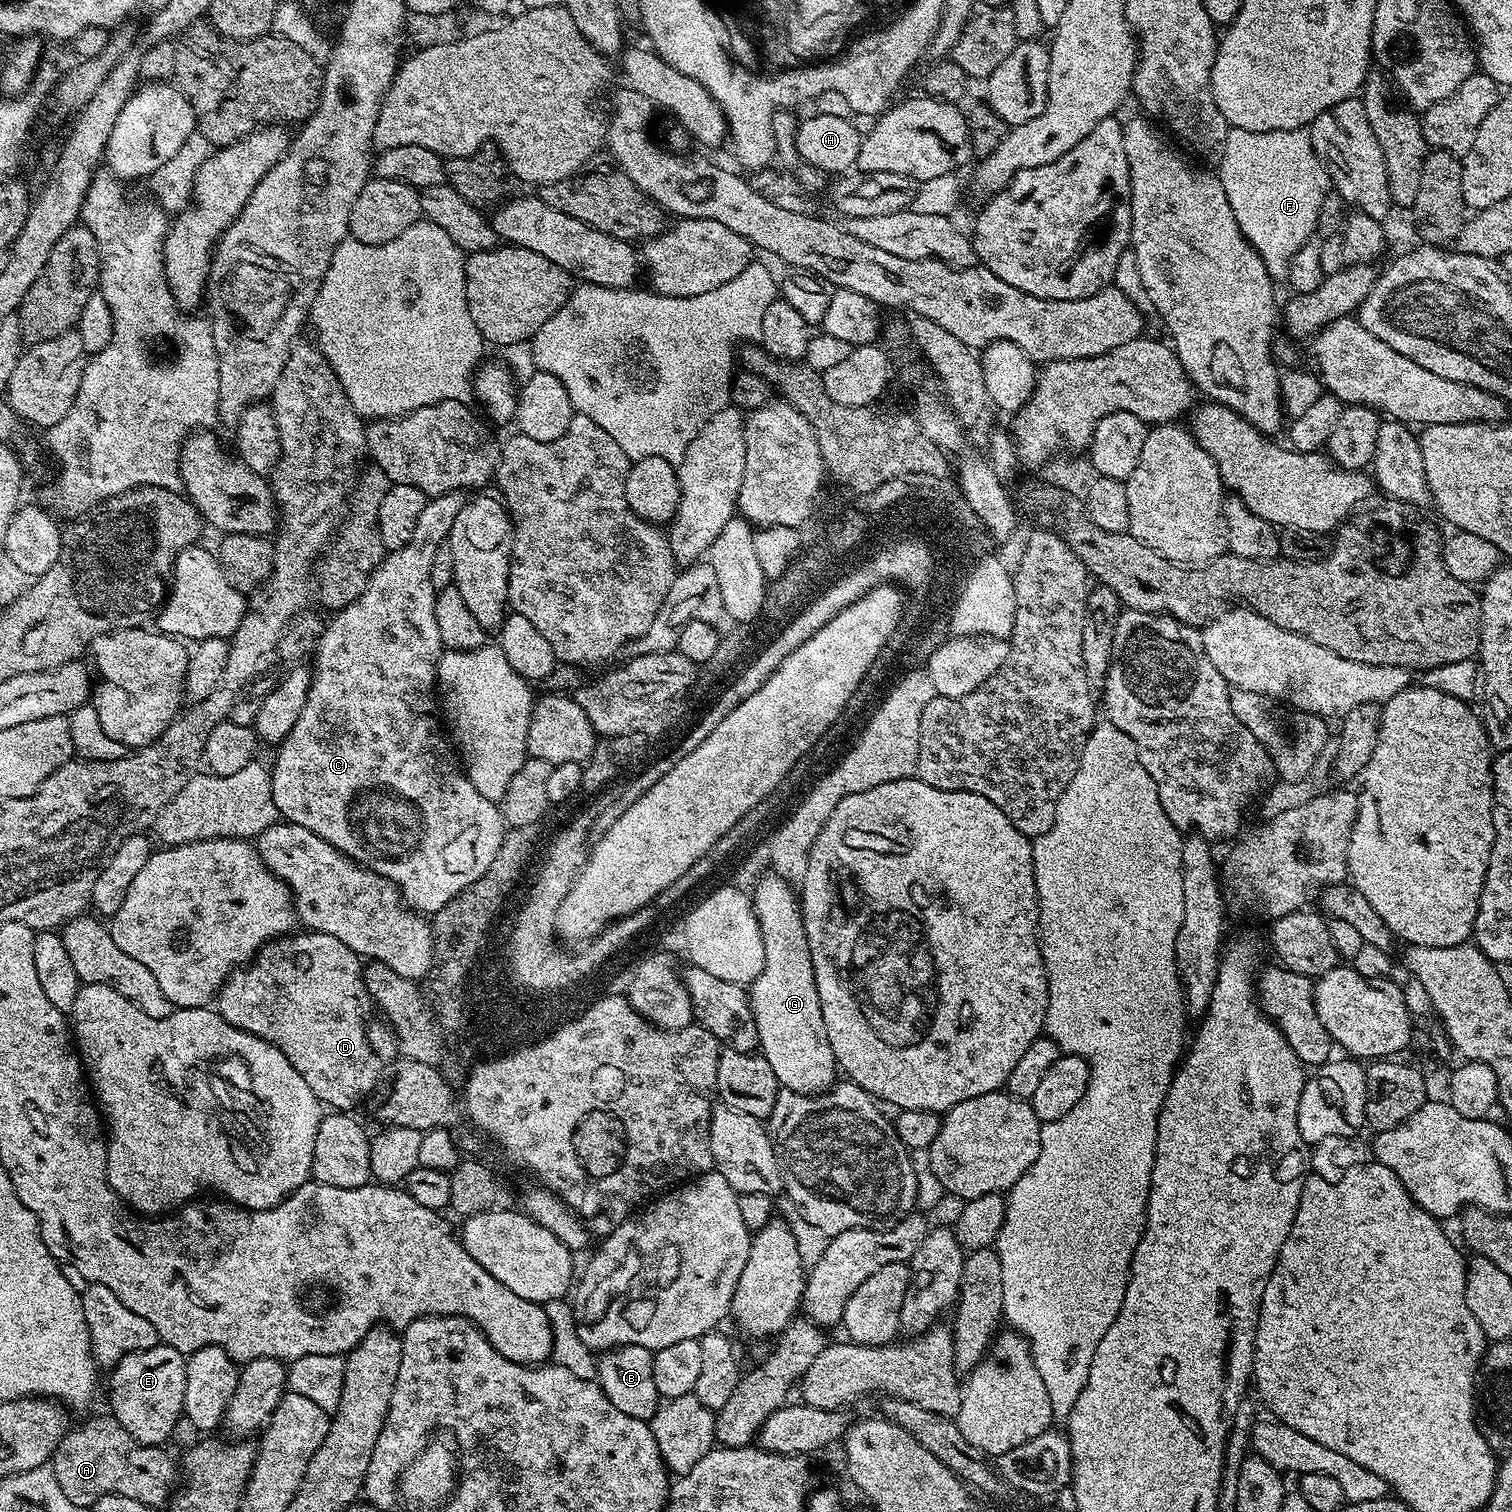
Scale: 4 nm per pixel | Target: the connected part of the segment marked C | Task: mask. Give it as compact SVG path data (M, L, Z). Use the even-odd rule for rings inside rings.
M463 491L447 492L442 496L429 499L427 506L418 517L418 526L414 526L414 538L406 542L398 550L388 552L381 564L372 571L366 590L350 606L339 609L331 621L325 623L320 633L318 647L315 649L316 668L311 669L312 685L306 694L306 706L302 706L302 714L298 714L298 722L294 722L294 730L279 745L276 765L271 765L272 793L277 813L287 823L306 826L318 838L330 842L344 856L351 858L355 864L369 868L374 874L386 878L400 889L403 903L407 907L421 913L431 914L446 906L452 898L470 886L475 879L480 879L487 873L487 868L494 861L502 846L506 825L504 813L498 807L497 801L487 800L470 782L467 771L462 767L445 729L442 727L442 716L438 711L438 692L436 682L436 667L442 653L445 651L442 638L438 638L438 621L434 618L434 602L437 589L430 582L430 566L434 563L434 554L447 541L454 526L454 518L464 509L466 496Z

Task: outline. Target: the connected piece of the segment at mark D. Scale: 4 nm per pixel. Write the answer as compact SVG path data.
M300 930L295 934L289 934L268 941L268 943L252 957L249 963L237 968L236 971L225 980L219 992L216 993L214 1008L215 1011L219 1012L223 1020L230 1022L230 1026L234 1026L243 1032L254 1034L258 1038L262 1038L267 1044L273 1044L275 1048L282 1050L282 1054L286 1054L290 1066L294 1066L294 1070L298 1074L302 1074L302 1078L306 1078L306 1086L310 1086L310 1090L314 1090L314 1094L320 1099L321 1105L328 1107L329 1104L329 1109L332 1110L352 1110L352 1107L354 1107L359 1100L366 1099L367 1096L375 1090L376 1083L379 1082L380 1075L384 1072L384 1064L390 1063L389 1065L391 1065L398 1056L398 1041L393 1035L392 1029L381 1023L377 1013L374 1011L373 1000L368 995L365 969L362 965L360 966L360 964L362 964L361 957L357 956L354 950L350 950L342 942L338 942L338 938L334 938L325 932Z

